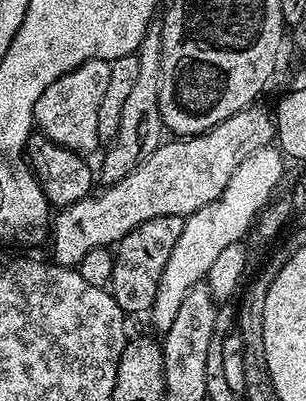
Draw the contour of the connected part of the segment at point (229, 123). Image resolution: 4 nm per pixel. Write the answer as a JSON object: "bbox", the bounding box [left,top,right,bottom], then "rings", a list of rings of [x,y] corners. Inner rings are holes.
{"bbox":[50,103,276,266],"rings":[[[253,103],[248,108],[230,115],[230,119],[218,123],[213,129],[207,129],[205,133],[197,133],[195,137],[165,140],[138,168],[130,171],[130,175],[126,175],[120,181],[111,182],[104,187],[108,189],[102,190],[101,193],[93,192],[78,203],[59,210],[50,225],[51,260],[57,265],[79,266],[79,261],[87,253],[92,253],[103,245],[115,246],[130,230],[138,227],[146,219],[170,213],[187,215],[206,207],[206,203],[218,199],[218,195],[226,191],[236,166],[242,164],[254,151],[273,144],[276,137],[273,114],[269,110],[267,113],[266,110],[259,109],[258,106],[259,104]]]}

